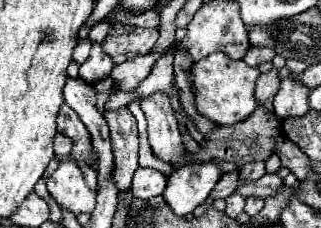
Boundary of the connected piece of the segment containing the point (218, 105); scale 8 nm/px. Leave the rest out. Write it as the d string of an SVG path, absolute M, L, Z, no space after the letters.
M212 53L196 61L190 69L194 105L200 115L206 115L218 125L232 125L246 119L258 105L254 99L254 83L260 75L258 69L248 67L244 61L232 61L226 53Z

